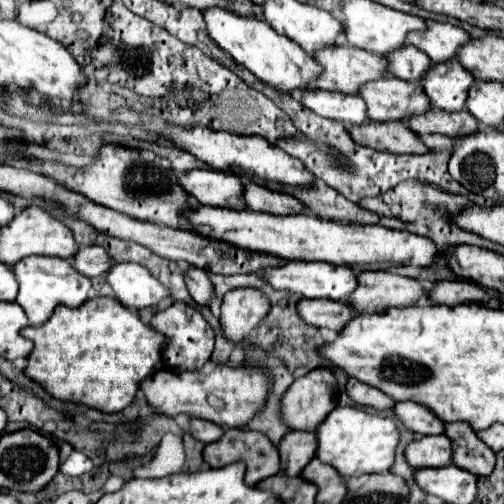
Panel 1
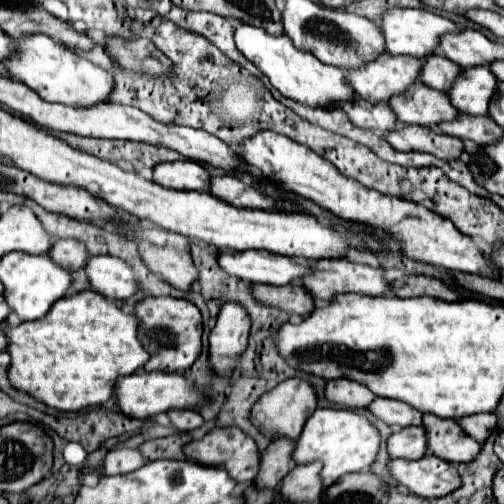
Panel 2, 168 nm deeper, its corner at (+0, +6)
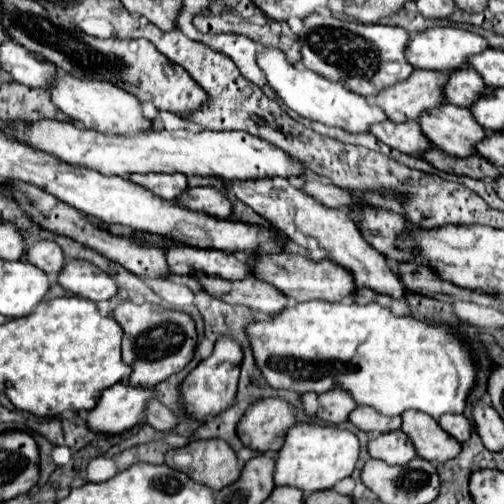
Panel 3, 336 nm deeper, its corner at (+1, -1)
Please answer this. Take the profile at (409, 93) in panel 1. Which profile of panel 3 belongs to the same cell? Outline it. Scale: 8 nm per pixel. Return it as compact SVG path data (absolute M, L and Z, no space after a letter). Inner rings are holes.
M443 104L431 112L423 112L419 124L433 146L459 158L475 154L475 146L487 138L485 128L477 124L469 108L453 104Z

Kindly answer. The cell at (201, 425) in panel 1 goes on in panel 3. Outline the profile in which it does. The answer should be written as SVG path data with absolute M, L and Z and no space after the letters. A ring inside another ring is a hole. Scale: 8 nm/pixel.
M151 398L151 402L147 404L147 408L145 408L145 418L147 418L147 422L149 422L153 428L157 428L157 430L161 430L161 432L169 432L169 430L173 430L175 424L177 424L177 416L175 416L169 408L165 408L159 400L155 400L155 398Z

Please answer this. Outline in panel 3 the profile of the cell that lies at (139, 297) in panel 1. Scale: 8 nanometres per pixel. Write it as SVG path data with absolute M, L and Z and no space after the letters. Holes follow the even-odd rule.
M71 260L57 274L59 286L73 292L79 298L99 302L117 294L117 284L87 260Z

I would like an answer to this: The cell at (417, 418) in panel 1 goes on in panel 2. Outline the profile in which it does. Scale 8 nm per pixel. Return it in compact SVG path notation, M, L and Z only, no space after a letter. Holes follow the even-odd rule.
M376 397L376 401L372 401L372 407L368 407L376 417L380 417L382 421L386 421L392 427L410 427L410 425L422 425L422 413L416 411L414 407L410 407L404 401L396 401L396 399L382 399Z

